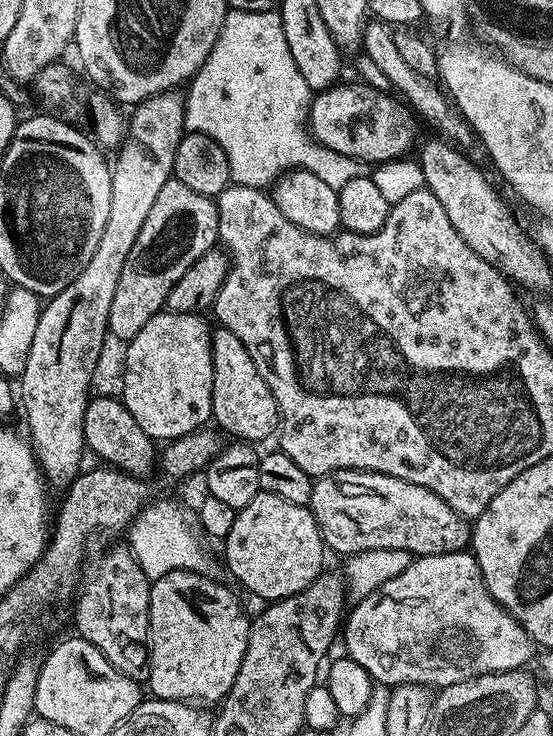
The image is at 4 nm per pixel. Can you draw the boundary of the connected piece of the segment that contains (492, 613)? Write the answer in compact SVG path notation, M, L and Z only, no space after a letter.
M471 551L435 552L432 556L415 557L412 564L406 566L406 570L402 570L402 574L398 574L394 578L382 582L379 588L371 589L367 594L361 596L364 597L357 602L356 609L354 609L353 612L351 609L351 611L347 613L346 619L342 624L342 633L344 632L344 648L348 651L345 652L347 659L358 662L358 666L365 668L368 675L372 677L377 685L427 686L429 689L433 688L432 690L439 690L454 686L458 682L466 682L470 678L481 676L482 674L490 674L491 672L510 672L521 669L524 666L522 664L526 663L532 656L532 648L534 649L532 637L529 636L527 630L488 593L488 588L485 586L482 577L480 577L480 567L478 566L478 562Z

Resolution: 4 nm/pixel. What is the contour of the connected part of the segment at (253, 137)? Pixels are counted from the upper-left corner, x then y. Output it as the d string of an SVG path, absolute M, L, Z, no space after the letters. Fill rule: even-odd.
M229 11L214 50L187 85L188 96L186 95L184 100L184 127L188 132L206 134L214 138L218 146L222 146L228 159L232 180L237 185L267 189L281 179L280 172L286 171L288 164L296 163L297 169L313 172L315 176L322 178L322 182L326 182L326 186L339 190L354 178L365 175L365 165L355 160L353 156L338 154L334 150L323 148L312 139L306 127L310 107L310 89L306 86L306 78L302 78L302 70L298 70L294 62L294 54L290 54L290 46L286 42L286 30L282 30L279 11L264 11ZM256 160L261 160L264 164L273 160L277 169L256 168Z

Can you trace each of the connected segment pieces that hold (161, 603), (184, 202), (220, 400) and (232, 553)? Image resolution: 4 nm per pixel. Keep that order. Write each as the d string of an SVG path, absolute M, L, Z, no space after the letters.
M179 568L151 581L147 642L150 659L147 663L146 684L152 687L151 695L157 700L199 702L201 705L216 706L232 691L234 678L246 654L250 620L241 601L236 601L235 594L226 585L212 579L216 578L202 572Z
M175 178L168 180L158 190L158 198L150 206L150 214L146 214L146 222L142 222L130 254L126 254L118 290L114 290L114 302L110 302L109 332L124 341L133 340L138 330L167 305L174 282L211 248L217 247L219 230L220 219L213 197L198 194L198 190L190 190L190 186Z
M223 326L213 327L210 332L210 343L212 345L212 420L225 433L234 432L238 435L235 437L246 442L264 440L271 432L273 435L280 423L280 411L276 408L276 399L270 386L266 386L262 374L258 374L258 366L254 366L246 346L238 342L238 334Z
M263 490L254 498L250 498L246 506L238 509L234 526L230 526L230 534L223 537L222 544L224 560L228 563L233 578L245 588L245 593L259 596L265 602L285 600L287 596L306 590L306 586L313 584L326 568L326 545L312 516L311 507L286 502L286 498L278 498L278 494L270 494Z

